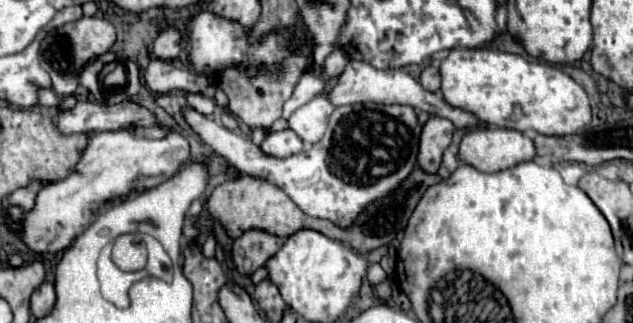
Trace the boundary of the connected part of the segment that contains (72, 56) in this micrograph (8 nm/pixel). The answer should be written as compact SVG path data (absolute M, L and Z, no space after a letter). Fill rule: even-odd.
M82 16L76 22L68 22L56 30L48 32L40 44L40 66L50 74L54 92L62 94L62 96L70 96L78 86L82 68L96 56L108 52L112 48L114 40L116 40L116 28L108 20L96 18L96 16L92 16L92 18Z

